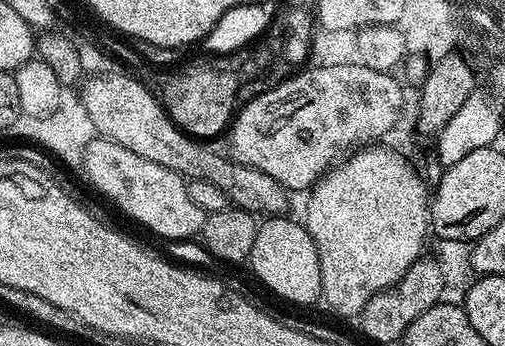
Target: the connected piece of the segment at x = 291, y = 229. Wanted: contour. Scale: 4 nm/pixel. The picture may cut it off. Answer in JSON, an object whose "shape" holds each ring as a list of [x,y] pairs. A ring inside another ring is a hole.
{"shape":[[[284,214],[265,217],[257,224],[255,245],[251,245],[251,253],[247,267],[253,270],[253,275],[269,291],[274,291],[281,299],[289,303],[313,303],[321,299],[321,270],[319,269],[319,253],[315,249],[315,241],[309,235],[304,222],[285,219]]]}

